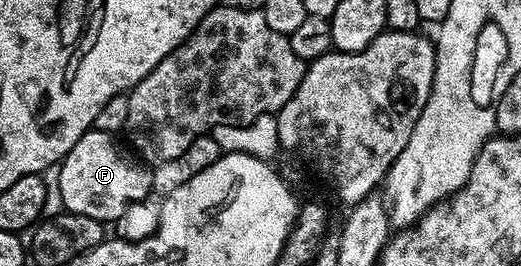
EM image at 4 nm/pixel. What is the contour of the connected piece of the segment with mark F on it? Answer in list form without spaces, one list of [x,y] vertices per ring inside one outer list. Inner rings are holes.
[[[92,127],[76,139],[72,151],[62,158],[57,170],[60,175],[60,199],[65,212],[114,223],[124,215],[128,206],[145,202],[149,198],[146,196],[151,196],[153,168],[135,159],[129,152],[121,153],[114,141],[111,134]]]

